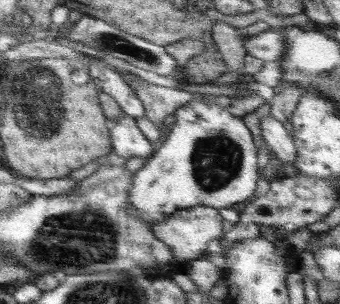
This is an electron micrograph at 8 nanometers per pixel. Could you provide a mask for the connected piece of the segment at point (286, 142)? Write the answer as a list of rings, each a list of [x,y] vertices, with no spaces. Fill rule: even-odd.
[[[270,114],[261,118],[261,136],[271,152],[272,157],[278,159],[284,166],[292,166],[296,157],[293,138],[287,128]]]

